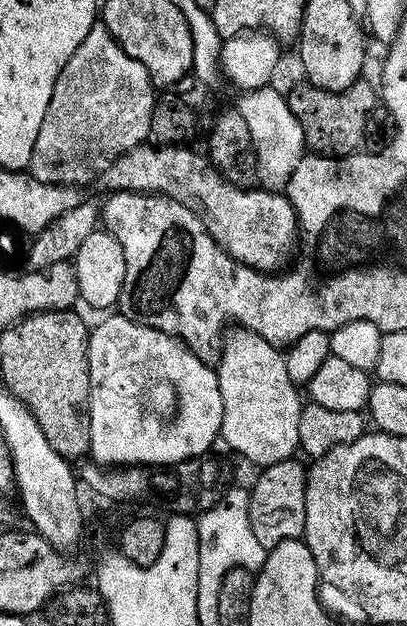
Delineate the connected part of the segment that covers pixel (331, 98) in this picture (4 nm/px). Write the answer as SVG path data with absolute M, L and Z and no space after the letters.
M306 80L300 81L300 83L300 86L293 87L289 92L286 91L285 97L293 116L297 116L297 120L305 132L308 147L316 155L325 158L350 158L351 155L360 153L364 149L365 139L368 137L368 127L372 121L371 113L375 110L375 102L377 106L376 87L374 90L366 80L360 80L349 88L345 88L343 93L338 94L329 92L325 88L317 88Z

